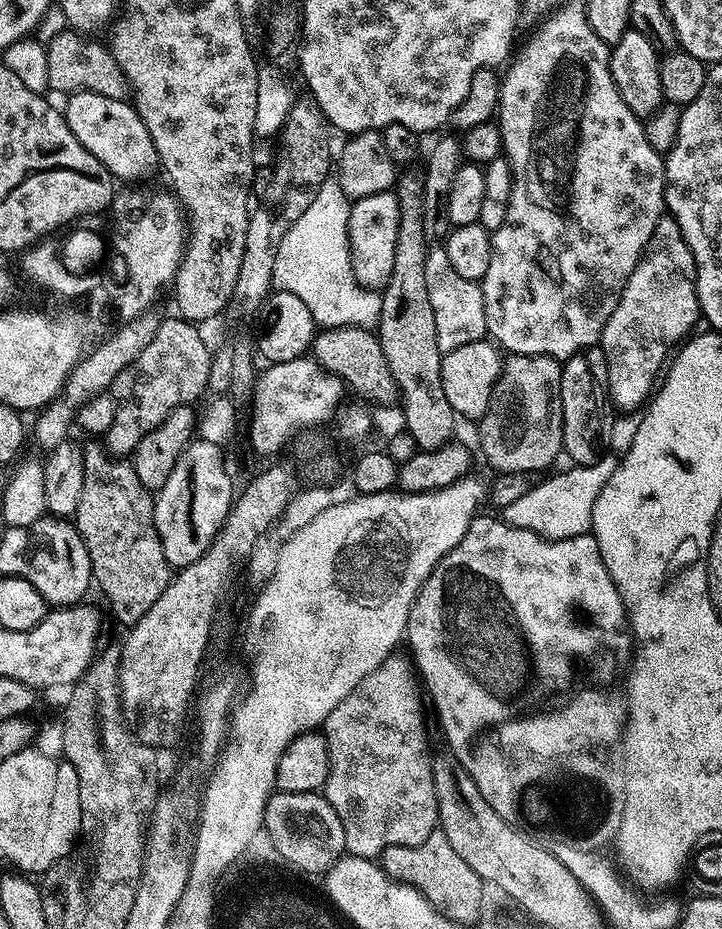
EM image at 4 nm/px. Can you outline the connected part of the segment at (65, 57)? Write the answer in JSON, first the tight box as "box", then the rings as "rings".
{"box":[46,30,130,100],"rings":[[[63,30],[52,41],[47,41],[48,57],[46,66],[50,66],[49,89],[54,93],[94,92],[106,98],[128,100],[130,81],[114,58],[111,47],[95,44],[95,39],[71,30]]]}

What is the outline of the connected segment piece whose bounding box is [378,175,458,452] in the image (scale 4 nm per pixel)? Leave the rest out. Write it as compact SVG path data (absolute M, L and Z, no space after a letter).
M419 175L399 177L394 189L400 203L398 247L394 250L394 270L382 289L382 310L378 335L384 361L396 383L399 407L404 407L403 427L414 438L417 449L429 452L453 443L458 417L442 390L442 353L438 350L438 330L434 326L434 309L430 306L430 294L426 290L426 254L430 247L424 231L424 181Z

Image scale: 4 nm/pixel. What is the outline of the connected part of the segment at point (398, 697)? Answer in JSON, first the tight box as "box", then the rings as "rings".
{"box":[322,654,438,858],"rings":[[[400,654],[388,656],[374,674],[362,678],[362,682],[330,710],[322,725],[330,754],[330,770],[322,793],[342,822],[349,856],[376,858],[390,846],[418,846],[418,842],[426,842],[438,828],[438,798],[431,773],[432,752],[424,734],[414,672],[405,660]]]}

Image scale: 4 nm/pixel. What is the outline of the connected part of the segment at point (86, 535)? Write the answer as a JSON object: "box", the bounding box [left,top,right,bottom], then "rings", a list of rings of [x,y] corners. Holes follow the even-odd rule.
{"box":[74,443,174,626],"rings":[[[88,443],[92,444],[83,445],[86,482],[82,482],[82,498],[78,502],[74,527],[88,548],[93,581],[97,585],[104,584],[109,606],[120,615],[125,626],[131,626],[141,612],[154,606],[158,594],[166,590],[168,581],[172,579],[174,569],[166,562],[158,538],[153,493],[138,482],[138,474],[134,474],[127,459],[113,454],[103,443]],[[128,600],[136,601],[128,604]]]}

